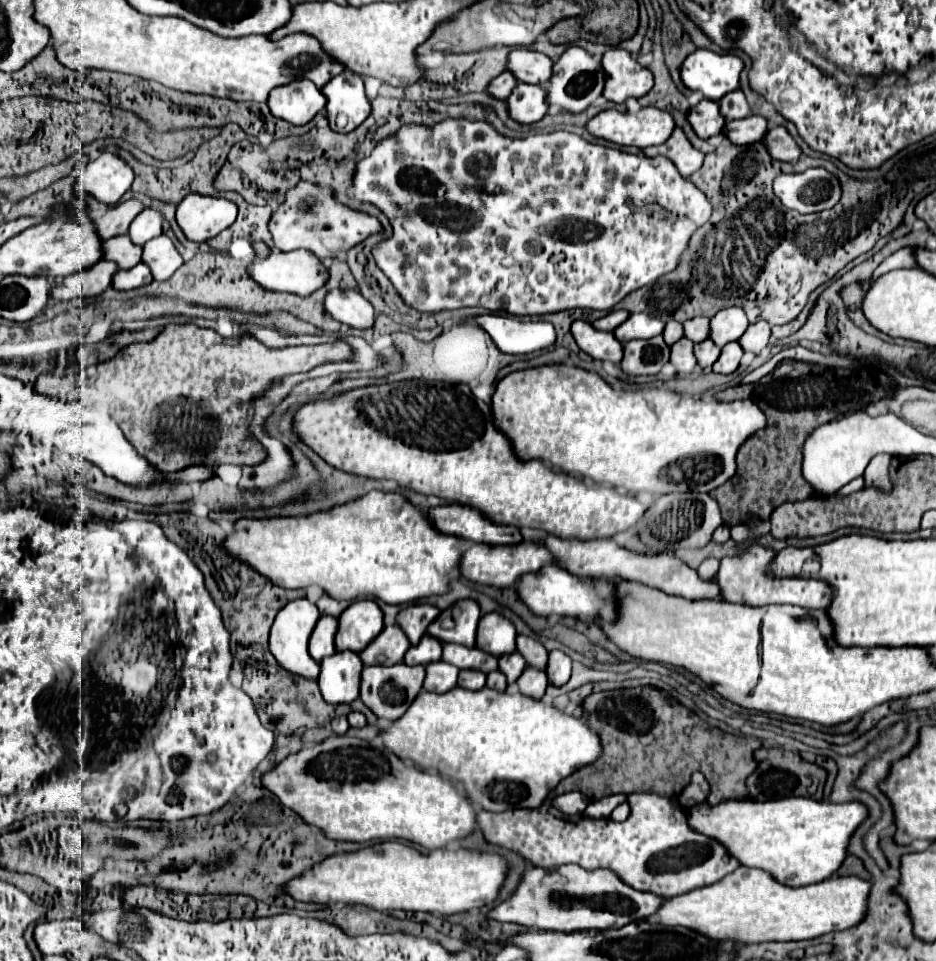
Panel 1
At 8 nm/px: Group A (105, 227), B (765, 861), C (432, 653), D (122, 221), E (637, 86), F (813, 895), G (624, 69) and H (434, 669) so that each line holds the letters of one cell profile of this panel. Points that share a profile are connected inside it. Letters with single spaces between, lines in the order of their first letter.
A D
B
C
E G
F
H

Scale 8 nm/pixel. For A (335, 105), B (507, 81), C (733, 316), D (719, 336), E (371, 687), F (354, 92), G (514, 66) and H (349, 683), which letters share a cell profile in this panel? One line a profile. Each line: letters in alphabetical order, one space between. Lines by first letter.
A F
B
C D
E
G
H

